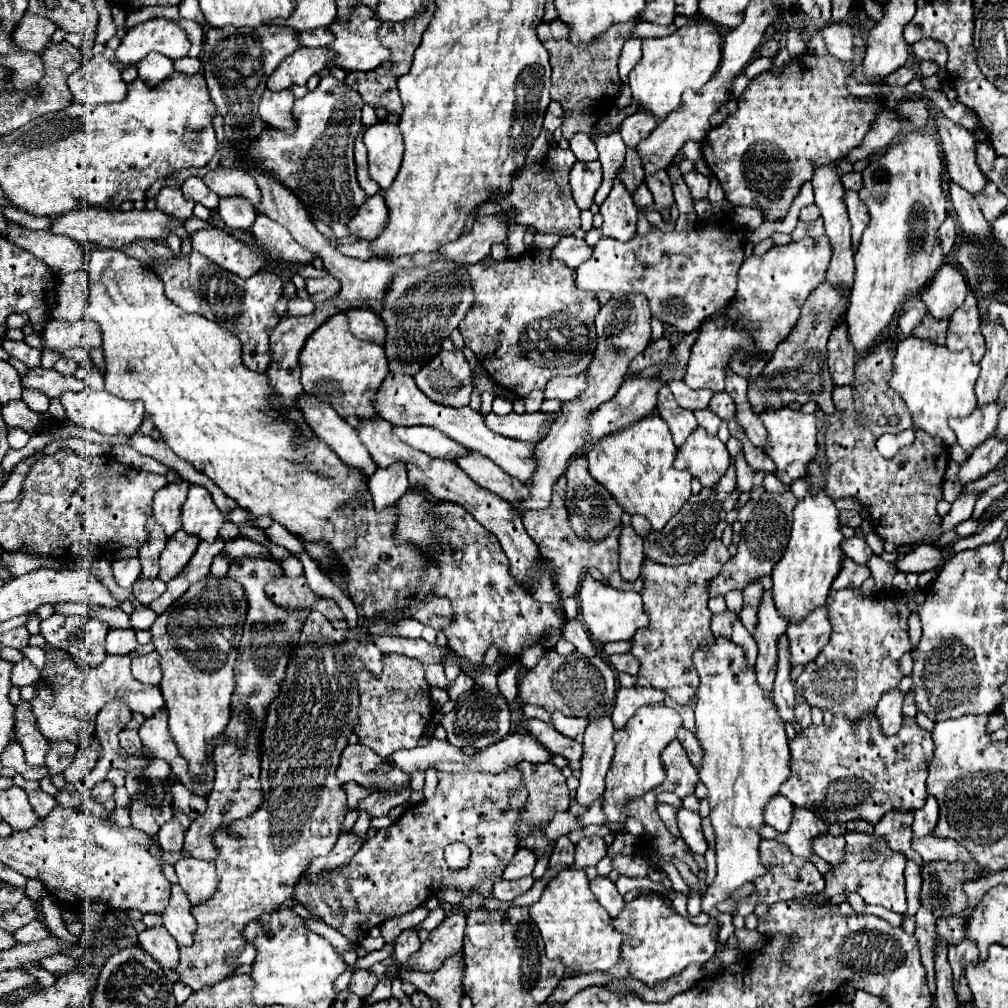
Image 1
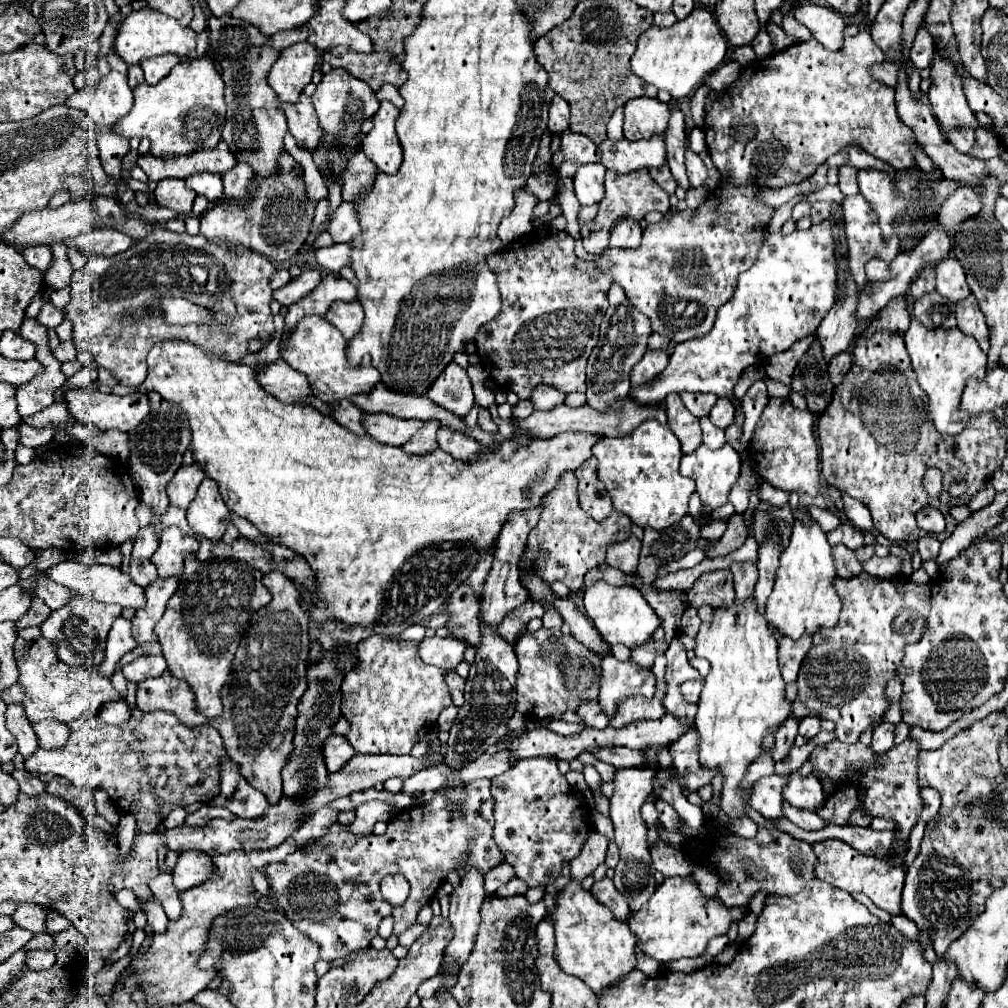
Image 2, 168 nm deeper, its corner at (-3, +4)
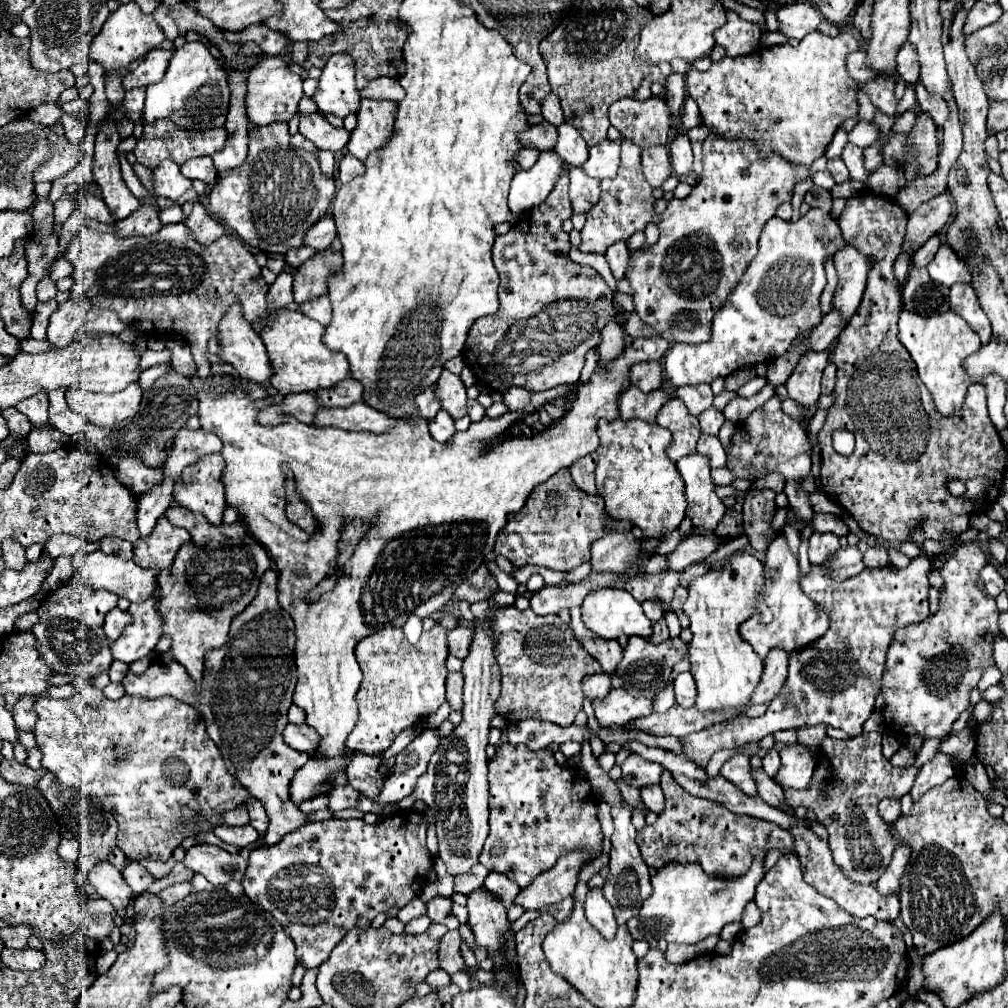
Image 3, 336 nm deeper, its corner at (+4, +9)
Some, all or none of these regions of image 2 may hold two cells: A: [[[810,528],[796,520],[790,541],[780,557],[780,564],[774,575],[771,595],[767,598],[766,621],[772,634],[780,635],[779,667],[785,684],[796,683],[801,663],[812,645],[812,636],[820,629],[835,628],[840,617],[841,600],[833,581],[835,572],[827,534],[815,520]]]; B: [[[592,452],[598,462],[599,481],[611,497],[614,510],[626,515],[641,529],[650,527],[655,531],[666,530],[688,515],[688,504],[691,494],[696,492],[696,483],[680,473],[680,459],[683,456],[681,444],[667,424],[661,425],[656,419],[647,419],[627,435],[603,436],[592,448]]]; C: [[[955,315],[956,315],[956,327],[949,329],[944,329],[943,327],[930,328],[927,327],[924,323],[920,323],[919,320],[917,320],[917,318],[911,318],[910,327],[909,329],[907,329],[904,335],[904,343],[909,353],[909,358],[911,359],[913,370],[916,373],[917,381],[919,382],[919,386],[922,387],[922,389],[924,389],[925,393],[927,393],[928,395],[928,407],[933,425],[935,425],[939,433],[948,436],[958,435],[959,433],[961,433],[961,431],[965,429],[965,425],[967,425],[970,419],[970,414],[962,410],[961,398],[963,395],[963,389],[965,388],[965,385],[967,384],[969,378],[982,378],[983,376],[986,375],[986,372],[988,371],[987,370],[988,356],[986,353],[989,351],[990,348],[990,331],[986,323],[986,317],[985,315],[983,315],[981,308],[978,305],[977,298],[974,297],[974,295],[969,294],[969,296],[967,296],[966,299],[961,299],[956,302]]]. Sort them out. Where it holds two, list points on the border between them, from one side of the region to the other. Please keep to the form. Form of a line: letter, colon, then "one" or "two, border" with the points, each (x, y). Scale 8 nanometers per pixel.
A: two, border (780, 636), (783, 635), (793, 639), (806, 634), (811, 636)
B: one
C: two, border (956, 327), (971, 336), (985, 353)

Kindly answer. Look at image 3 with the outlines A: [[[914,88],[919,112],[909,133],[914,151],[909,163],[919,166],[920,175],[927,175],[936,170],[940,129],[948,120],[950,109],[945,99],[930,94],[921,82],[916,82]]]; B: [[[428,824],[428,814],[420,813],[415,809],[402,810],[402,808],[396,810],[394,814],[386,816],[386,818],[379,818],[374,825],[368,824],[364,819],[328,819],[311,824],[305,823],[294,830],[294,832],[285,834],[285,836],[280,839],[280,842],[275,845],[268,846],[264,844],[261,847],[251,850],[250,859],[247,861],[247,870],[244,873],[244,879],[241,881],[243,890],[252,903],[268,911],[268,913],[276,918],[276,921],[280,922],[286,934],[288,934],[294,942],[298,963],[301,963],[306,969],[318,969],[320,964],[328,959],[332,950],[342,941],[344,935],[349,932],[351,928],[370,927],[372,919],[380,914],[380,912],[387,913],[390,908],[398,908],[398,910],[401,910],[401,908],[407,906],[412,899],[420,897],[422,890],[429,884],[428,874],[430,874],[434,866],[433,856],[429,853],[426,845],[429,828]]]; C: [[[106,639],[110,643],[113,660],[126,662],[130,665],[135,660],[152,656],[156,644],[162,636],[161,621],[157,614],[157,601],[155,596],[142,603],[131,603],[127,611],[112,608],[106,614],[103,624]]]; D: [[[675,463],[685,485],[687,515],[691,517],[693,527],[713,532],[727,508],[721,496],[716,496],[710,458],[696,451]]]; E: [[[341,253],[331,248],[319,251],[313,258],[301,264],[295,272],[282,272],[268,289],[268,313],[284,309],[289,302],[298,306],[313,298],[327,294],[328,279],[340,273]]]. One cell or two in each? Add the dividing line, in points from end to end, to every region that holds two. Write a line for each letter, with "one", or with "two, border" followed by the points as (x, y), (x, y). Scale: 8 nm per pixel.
A: two, border (919, 112), (924, 112), (939, 129)
B: one
C: two, border (127, 610), (130, 620), (122, 632), (110, 643)
D: one
E: two, border (293, 273), (292, 287), (293, 301)

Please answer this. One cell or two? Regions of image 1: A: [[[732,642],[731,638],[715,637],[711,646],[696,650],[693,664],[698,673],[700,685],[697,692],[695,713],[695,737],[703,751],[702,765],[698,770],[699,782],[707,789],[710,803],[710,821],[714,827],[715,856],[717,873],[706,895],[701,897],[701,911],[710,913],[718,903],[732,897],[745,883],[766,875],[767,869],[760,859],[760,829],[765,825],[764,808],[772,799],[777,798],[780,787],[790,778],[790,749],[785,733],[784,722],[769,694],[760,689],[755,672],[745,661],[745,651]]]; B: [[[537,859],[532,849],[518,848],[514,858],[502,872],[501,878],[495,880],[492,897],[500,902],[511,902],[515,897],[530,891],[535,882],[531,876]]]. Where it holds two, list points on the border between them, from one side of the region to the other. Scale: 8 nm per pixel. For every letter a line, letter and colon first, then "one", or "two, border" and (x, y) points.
A: one
B: two, border (530, 876), (522, 876), (512, 880), (500, 878)

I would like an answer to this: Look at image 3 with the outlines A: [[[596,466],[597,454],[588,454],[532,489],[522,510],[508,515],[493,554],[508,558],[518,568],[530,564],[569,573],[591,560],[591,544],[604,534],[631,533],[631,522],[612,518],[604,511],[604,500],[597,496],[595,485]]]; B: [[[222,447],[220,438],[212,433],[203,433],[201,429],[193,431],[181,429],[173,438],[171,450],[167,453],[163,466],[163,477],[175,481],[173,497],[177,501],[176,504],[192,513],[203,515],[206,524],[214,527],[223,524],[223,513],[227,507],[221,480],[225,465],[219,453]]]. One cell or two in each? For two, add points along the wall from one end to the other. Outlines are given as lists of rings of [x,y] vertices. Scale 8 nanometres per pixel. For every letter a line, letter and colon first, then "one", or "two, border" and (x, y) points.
A: two, border (569, 468), (568, 471), (571, 479), (584, 492), (596, 495)
B: two, border (218, 453), (214, 452), (202, 456), (189, 465), (175, 481)

